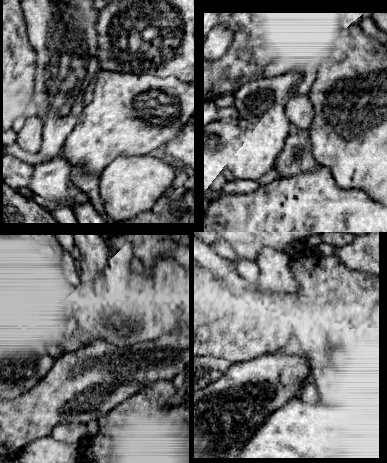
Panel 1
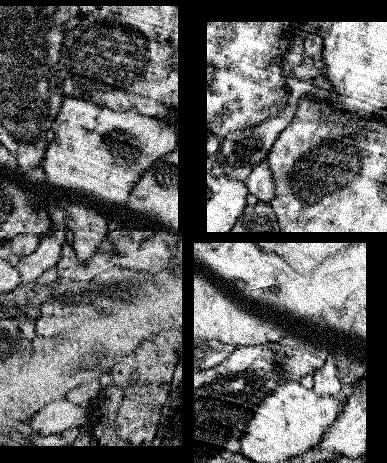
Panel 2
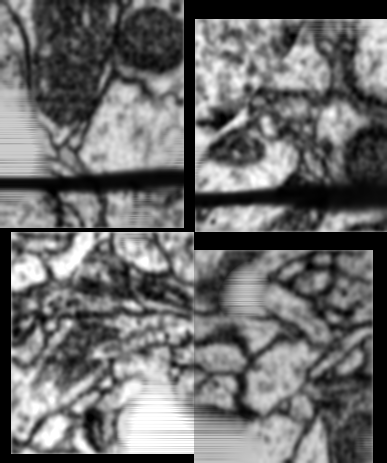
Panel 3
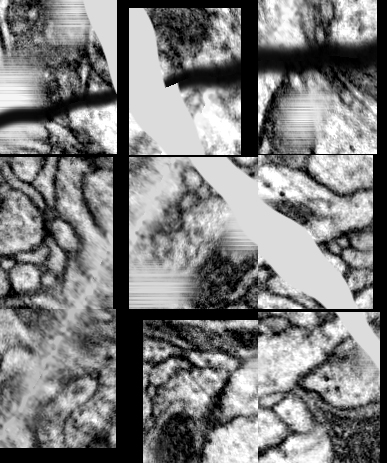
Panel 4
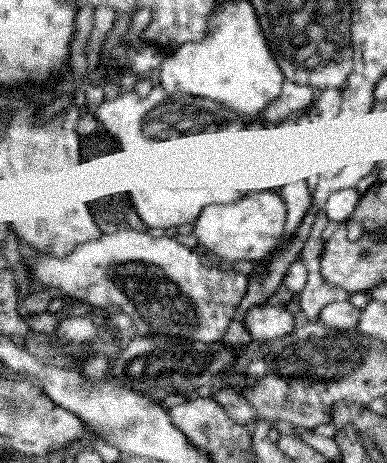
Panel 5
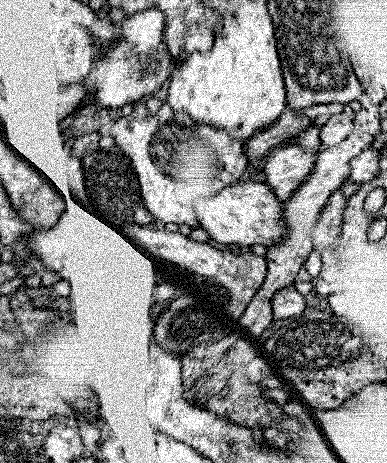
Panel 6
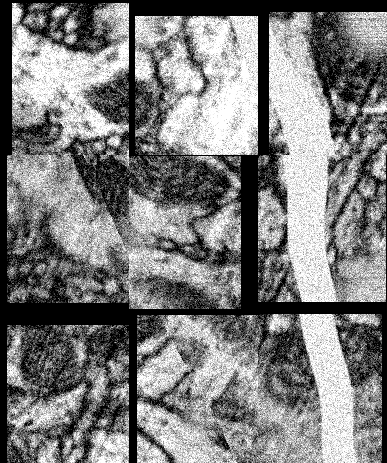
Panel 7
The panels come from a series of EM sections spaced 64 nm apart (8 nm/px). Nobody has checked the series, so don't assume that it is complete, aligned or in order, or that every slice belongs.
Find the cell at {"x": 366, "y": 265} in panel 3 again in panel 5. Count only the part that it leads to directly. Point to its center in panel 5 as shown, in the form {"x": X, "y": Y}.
{"x": 44, "y": 323}

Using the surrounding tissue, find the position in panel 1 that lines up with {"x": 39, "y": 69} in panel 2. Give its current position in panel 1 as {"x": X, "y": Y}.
{"x": 84, "y": 31}

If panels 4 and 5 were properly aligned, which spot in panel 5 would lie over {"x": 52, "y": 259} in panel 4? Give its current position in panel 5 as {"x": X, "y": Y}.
{"x": 305, "y": 293}

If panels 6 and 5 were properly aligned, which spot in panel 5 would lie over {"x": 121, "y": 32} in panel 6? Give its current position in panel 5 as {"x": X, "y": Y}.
{"x": 111, "y": 21}

